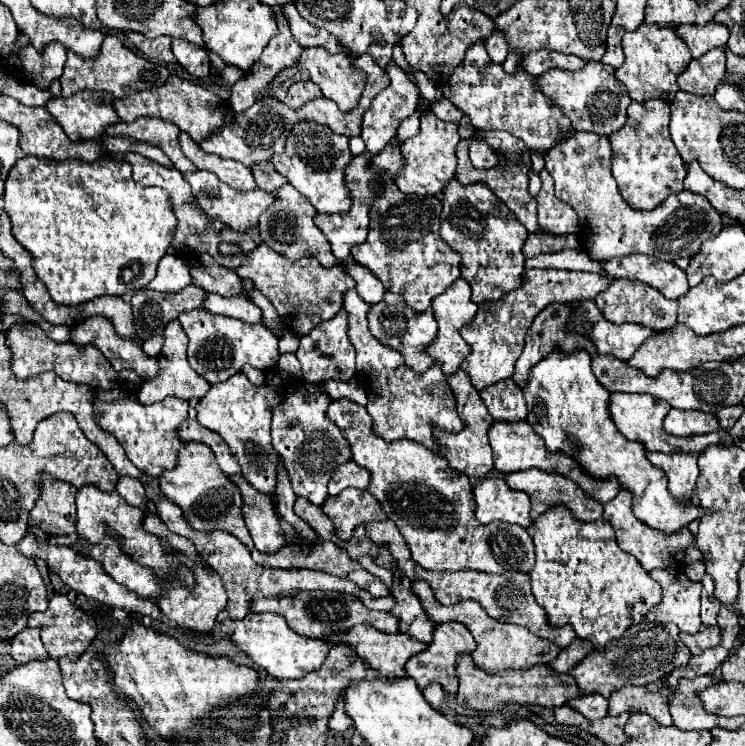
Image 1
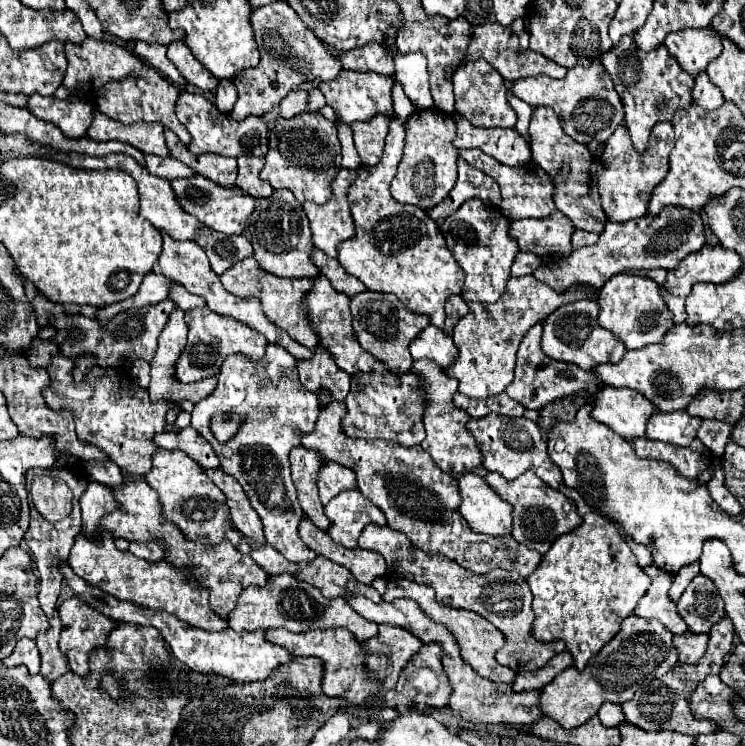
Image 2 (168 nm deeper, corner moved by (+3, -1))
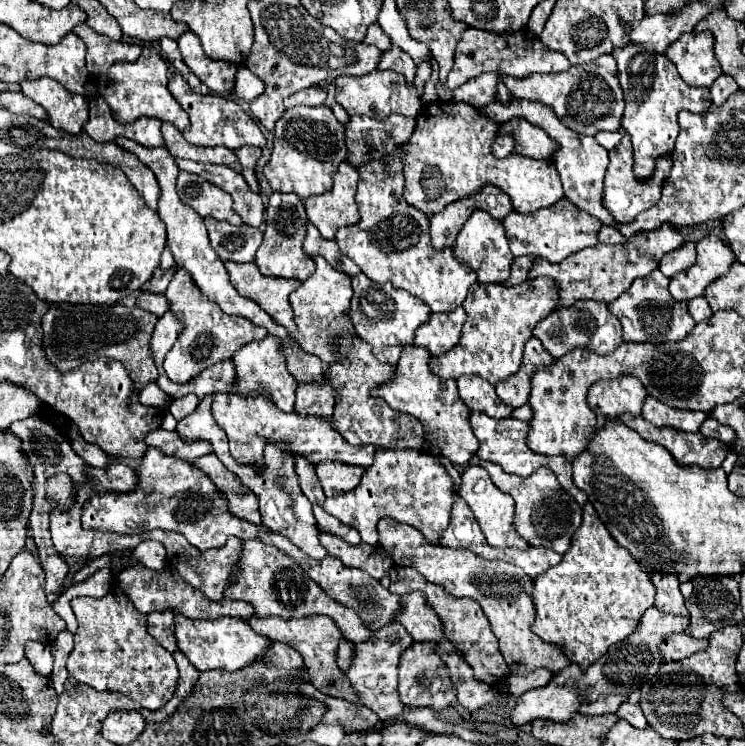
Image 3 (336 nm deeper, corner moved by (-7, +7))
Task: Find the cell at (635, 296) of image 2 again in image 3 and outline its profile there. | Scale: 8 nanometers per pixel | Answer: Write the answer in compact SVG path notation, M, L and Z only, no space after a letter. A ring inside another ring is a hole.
M653 270L647 278L635 280L631 288L621 294L621 298L609 304L609 310L619 318L623 326L623 340L655 342L655 344L679 342L693 330L695 320L689 316L685 302L673 300L667 286L669 278L661 270Z

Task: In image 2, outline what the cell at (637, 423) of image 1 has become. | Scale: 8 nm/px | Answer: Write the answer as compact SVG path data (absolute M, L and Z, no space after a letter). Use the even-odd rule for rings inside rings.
M605 386L605 390L595 394L591 416L631 442L633 438L645 436L647 420L655 412L657 406L653 406L653 402L649 402L643 394L637 394L629 388Z

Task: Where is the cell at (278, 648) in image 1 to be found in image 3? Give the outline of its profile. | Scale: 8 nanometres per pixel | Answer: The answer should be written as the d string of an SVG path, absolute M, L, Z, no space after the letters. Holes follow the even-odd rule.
M175 612L175 620L177 620L175 636L177 636L179 650L189 658L189 662L197 670L219 668L225 672L233 672L233 670L239 670L239 668L247 666L249 662L261 658L269 646L269 640L263 638L261 634L253 632L253 628L241 618L189 620L189 618L183 618L183 614Z

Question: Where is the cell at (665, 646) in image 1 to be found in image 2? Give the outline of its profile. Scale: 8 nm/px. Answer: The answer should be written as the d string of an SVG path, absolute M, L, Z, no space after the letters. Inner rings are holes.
M635 614L623 620L621 630L611 640L611 650L603 650L593 666L585 672L575 666L563 670L541 692L543 714L557 720L563 728L575 728L593 718L603 702L623 704L647 682L661 678L677 664L677 650L673 650L673 634L657 620L645 620Z

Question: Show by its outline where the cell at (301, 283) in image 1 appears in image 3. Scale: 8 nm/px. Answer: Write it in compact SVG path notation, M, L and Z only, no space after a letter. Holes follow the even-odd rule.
M225 262L233 288L253 302L257 302L279 326L295 332L293 310L289 304L289 294L301 284L299 280L285 280L285 278L271 278L259 274L253 262L239 264L239 262Z

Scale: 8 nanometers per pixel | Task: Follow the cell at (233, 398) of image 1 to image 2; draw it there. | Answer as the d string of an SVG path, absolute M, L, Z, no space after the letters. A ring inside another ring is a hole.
M273 344L267 346L265 358L259 362L251 362L241 354L229 356L223 362L217 380L219 384L213 394L195 404L191 426L213 446L221 460L221 470L235 476L247 492L251 506L263 522L265 540L289 562L311 562L317 554L301 542L297 532L303 510L291 482L289 450L301 444L301 434L305 434L305 430L313 430L313 422L319 414L317 396L301 386L295 358L285 348ZM213 414L243 416L241 430L237 430L231 442L217 442L217 438L213 438L213 432L209 430L209 418L213 418Z

